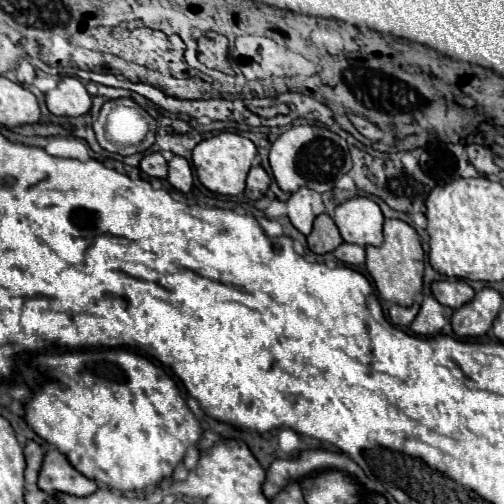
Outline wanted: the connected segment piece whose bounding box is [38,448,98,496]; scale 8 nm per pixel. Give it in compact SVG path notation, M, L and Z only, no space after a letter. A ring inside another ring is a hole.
M50 448L44 456L44 464L38 478L38 488L44 492L64 492L70 496L88 496L96 492L98 484L84 474L80 474L68 458L58 452L56 448Z

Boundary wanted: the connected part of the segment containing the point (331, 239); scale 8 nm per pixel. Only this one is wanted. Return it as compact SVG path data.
M320 214L314 220L314 230L308 236L308 248L316 254L328 254L328 252L334 252L342 242L344 240L334 220L328 214Z

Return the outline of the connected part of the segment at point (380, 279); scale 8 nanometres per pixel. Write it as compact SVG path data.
M386 220L384 222L384 244L380 248L366 248L366 270L374 278L378 294L382 300L412 306L416 302L416 294L422 290L424 278L424 250L420 246L420 238L412 226L402 220Z

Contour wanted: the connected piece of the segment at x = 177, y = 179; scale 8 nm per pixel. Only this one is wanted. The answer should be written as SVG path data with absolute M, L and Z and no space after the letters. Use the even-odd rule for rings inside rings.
M174 156L168 162L167 181L180 192L190 192L190 188L192 188L192 167L182 156Z

